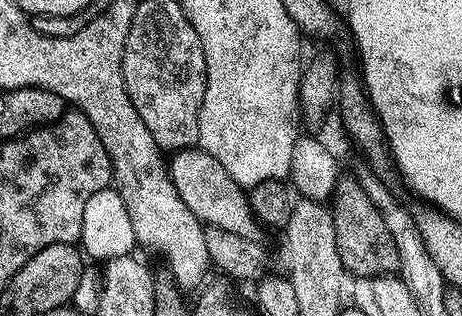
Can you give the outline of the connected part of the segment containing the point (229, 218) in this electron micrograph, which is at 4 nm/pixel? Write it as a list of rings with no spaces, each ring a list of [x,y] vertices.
[[[201,148],[180,150],[169,159],[168,169],[172,184],[176,184],[176,192],[199,222],[224,228],[224,232],[232,232],[241,238],[258,240],[263,237],[263,227],[250,206],[249,193],[240,184],[236,184],[232,176],[228,176],[224,164],[220,164],[216,156],[208,156],[208,152]]]

